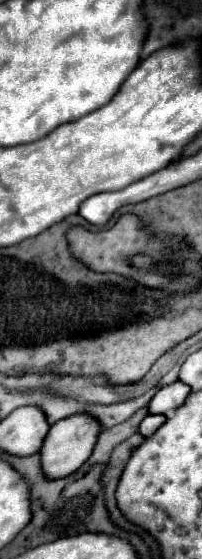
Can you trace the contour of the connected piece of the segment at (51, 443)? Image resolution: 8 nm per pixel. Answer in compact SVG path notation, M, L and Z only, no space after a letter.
M77 413L73 417L57 421L49 429L49 433L47 433L47 437L45 437L45 441L43 441L41 449L39 449L41 469L45 471L45 475L51 477L51 479L57 479L57 477L67 477L75 469L79 469L89 459L89 455L93 451L93 445L97 443L99 433L101 433L99 423L95 419L91 419L91 417L87 417L85 413Z

